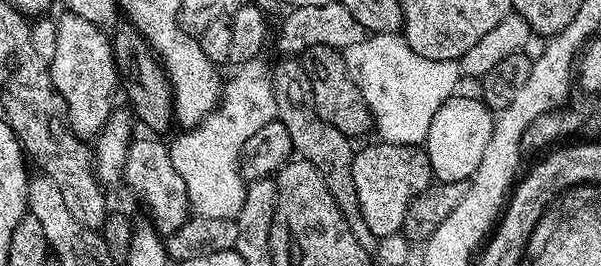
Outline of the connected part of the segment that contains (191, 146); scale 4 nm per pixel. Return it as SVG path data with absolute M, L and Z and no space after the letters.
M260 60L243 63L237 69L240 71L229 82L227 79L223 83L220 105L203 118L197 126L180 132L173 142L167 143L170 160L177 169L178 176L182 176L182 184L186 184L188 204L193 215L216 220L226 220L227 218L234 220L238 216L238 212L242 212L242 200L246 200L246 183L240 174L240 153L246 140L250 140L250 136L254 136L254 132L258 132L258 128L277 121L272 80L269 71L266 66L264 70L262 63L263 61Z

